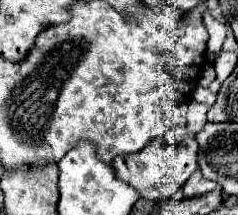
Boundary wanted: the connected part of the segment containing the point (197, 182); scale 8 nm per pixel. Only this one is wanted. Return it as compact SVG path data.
M197 170L197 172L187 180L187 184L183 186L183 194L185 194L187 198L191 198L191 196L199 196L199 194L211 192L211 190L215 190L215 188L217 188L217 184L211 182L211 180L205 180L203 174Z

